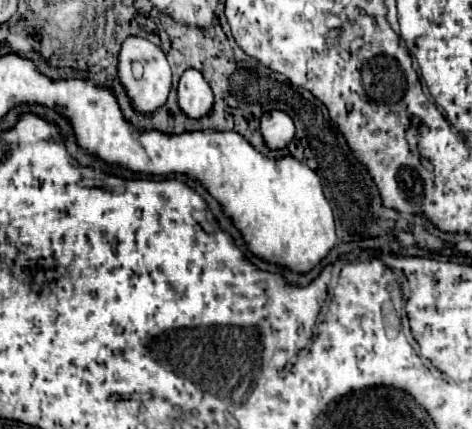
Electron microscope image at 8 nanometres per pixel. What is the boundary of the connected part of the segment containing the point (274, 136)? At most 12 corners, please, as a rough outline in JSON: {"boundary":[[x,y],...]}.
{"boundary":[[268,111],[260,133],[268,149],[294,139],[294,123],[284,111]]}

